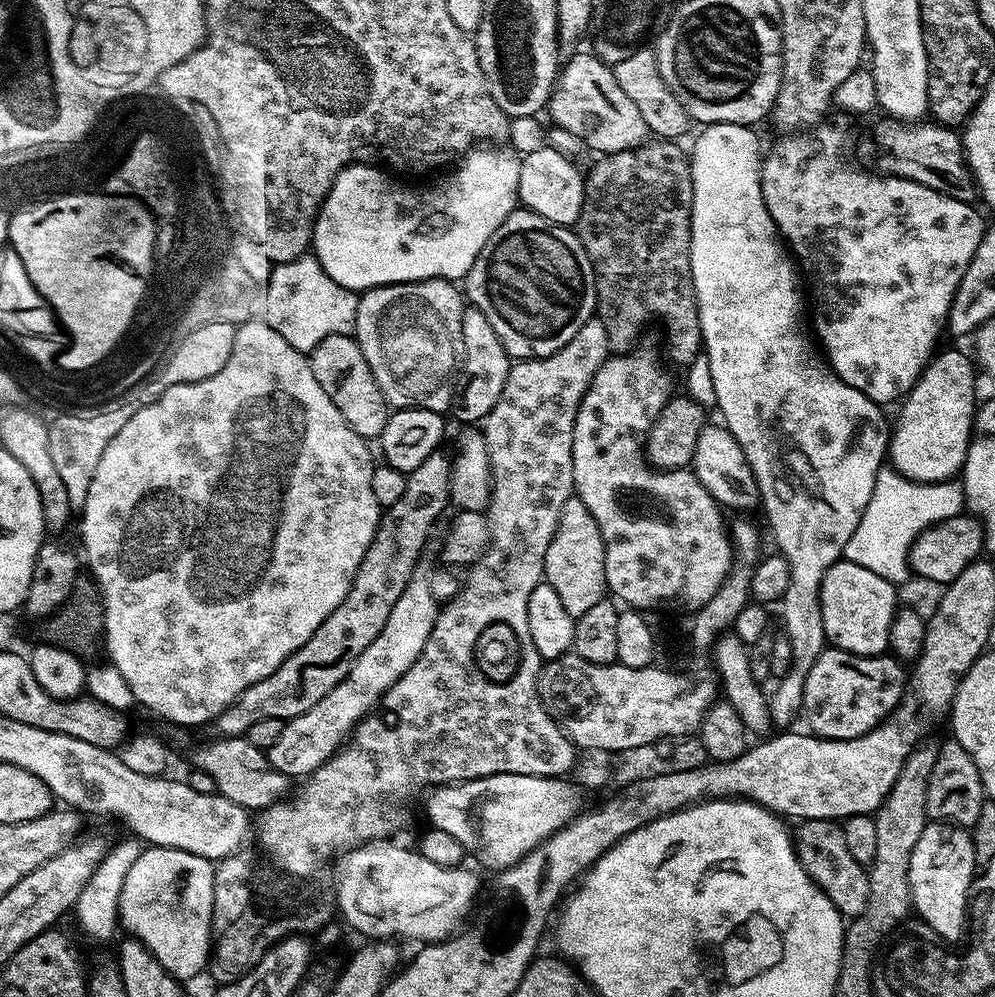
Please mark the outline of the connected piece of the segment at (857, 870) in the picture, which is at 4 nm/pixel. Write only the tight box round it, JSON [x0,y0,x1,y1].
[794,820,870,918]

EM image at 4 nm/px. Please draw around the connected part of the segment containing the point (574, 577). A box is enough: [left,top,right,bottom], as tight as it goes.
[544,494,608,618]

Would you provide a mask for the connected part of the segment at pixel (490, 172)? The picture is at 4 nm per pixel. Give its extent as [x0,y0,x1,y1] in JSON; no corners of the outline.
[311,146,521,294]

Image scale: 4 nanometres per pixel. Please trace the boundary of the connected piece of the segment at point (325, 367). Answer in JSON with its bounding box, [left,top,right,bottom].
[310,336,390,438]

